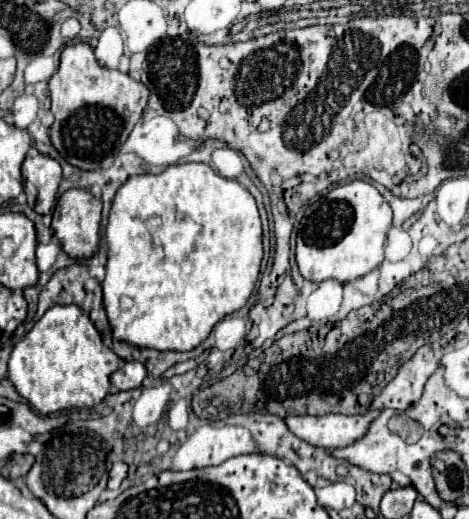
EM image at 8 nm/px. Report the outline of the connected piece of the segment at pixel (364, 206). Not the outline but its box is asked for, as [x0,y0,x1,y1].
[295,179,393,283]

